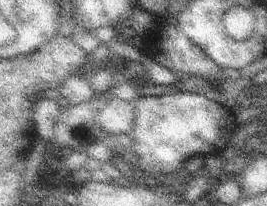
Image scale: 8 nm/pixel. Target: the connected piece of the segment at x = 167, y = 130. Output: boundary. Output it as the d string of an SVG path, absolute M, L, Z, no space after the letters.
M177 92L139 98L135 102L135 120L129 134L133 140L131 156L139 158L131 162L131 172L135 172L133 180L139 180L139 176L151 176L153 180L159 180L163 174L179 172L183 162L189 158L219 156L229 146L235 130L235 114L207 96Z

